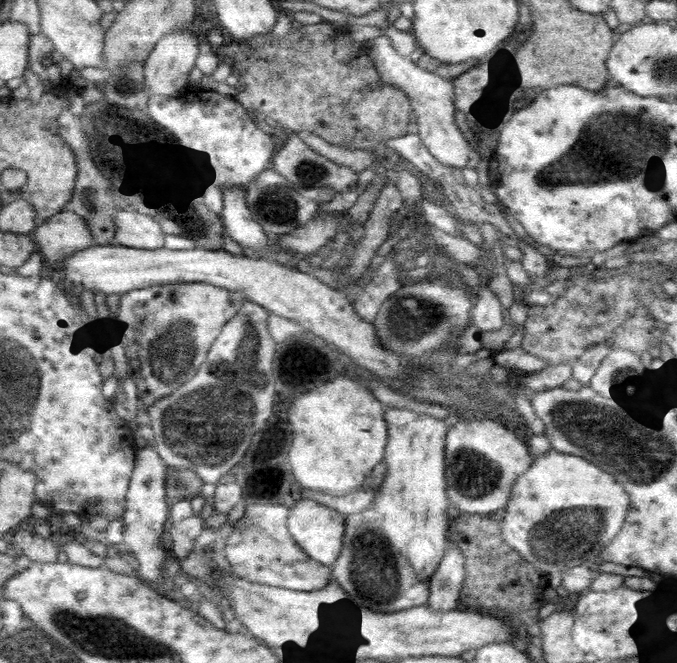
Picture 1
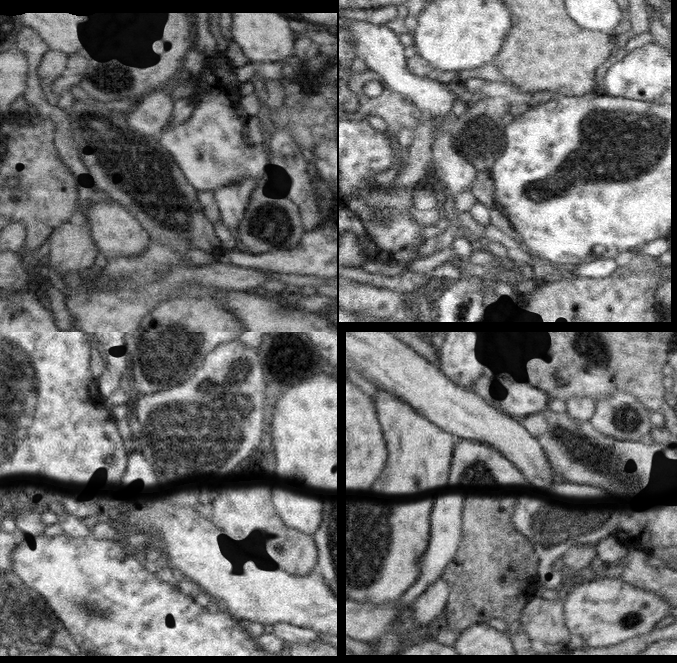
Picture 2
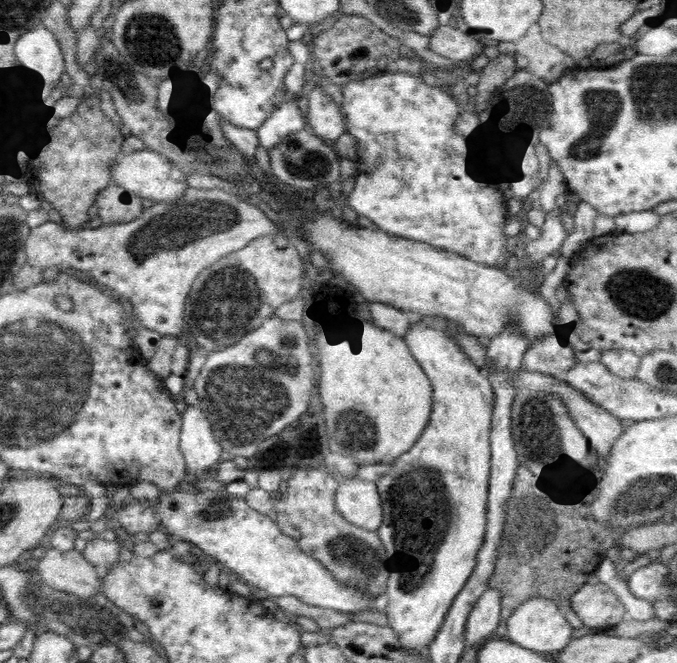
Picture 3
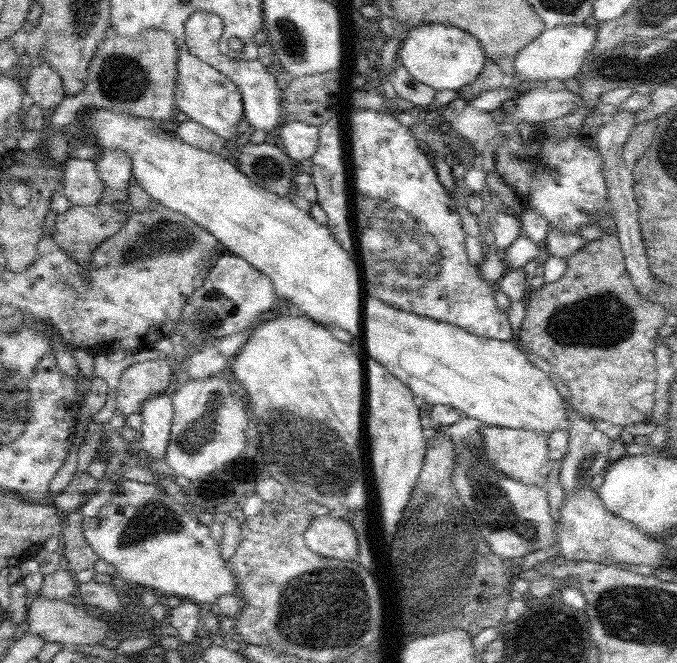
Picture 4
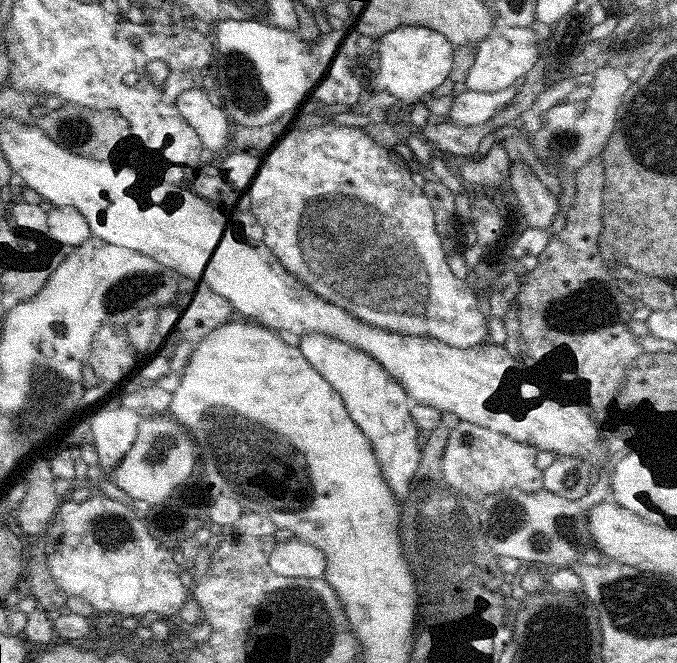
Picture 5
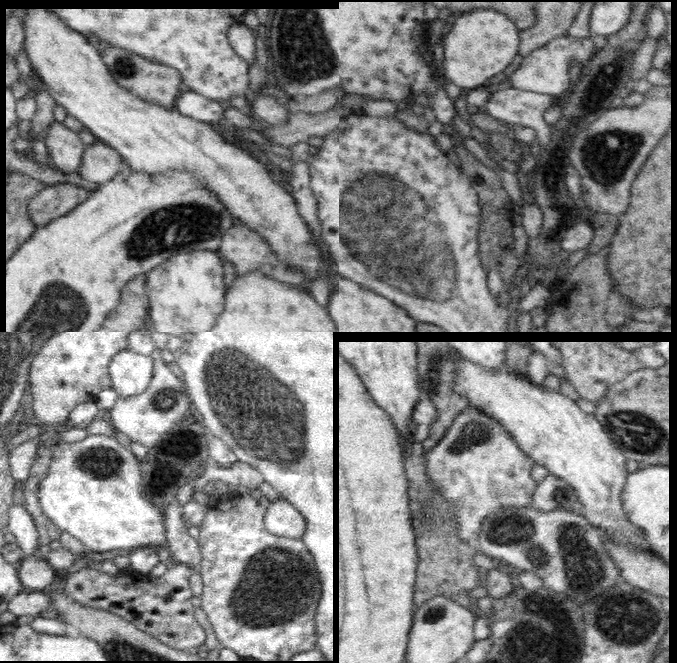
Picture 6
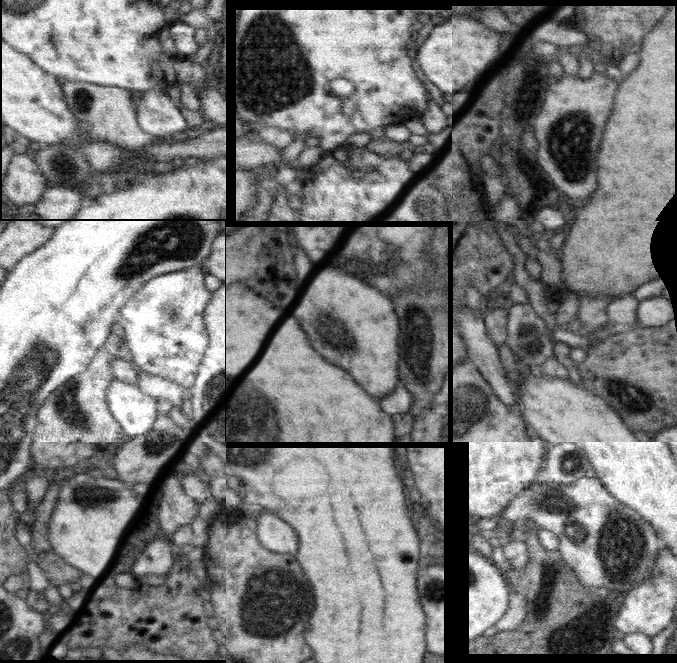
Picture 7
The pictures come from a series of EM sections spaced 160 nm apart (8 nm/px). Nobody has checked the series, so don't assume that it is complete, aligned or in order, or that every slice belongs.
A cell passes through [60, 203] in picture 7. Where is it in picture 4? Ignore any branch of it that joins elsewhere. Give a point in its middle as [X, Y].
[114, 169]

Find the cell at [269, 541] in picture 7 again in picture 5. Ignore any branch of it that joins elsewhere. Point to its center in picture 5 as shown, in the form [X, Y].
[296, 559]

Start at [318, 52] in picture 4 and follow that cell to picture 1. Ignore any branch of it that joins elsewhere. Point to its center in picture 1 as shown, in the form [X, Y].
[244, 13]

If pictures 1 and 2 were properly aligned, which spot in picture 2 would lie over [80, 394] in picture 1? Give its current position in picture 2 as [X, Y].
[72, 397]

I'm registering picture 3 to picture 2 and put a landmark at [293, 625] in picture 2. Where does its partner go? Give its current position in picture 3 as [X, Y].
[360, 618]

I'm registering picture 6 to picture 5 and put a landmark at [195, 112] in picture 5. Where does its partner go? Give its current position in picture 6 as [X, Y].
[245, 58]

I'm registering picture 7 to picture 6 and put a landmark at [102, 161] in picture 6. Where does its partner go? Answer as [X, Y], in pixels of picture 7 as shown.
[69, 188]

